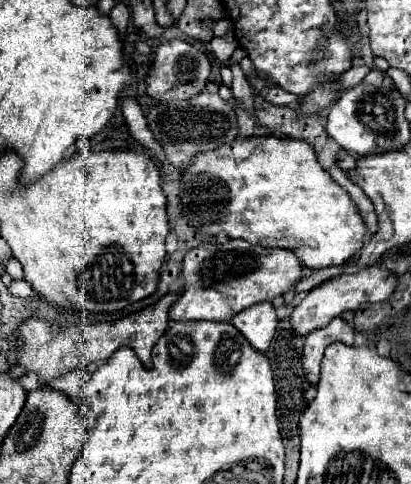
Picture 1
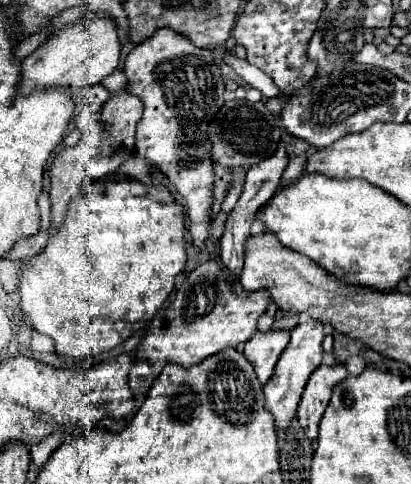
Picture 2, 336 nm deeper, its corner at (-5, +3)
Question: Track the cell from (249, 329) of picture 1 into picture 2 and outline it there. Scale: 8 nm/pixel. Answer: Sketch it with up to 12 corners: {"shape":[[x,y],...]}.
{"shape":[[290,331],[256,333],[244,345],[266,385],[290,341]]}

